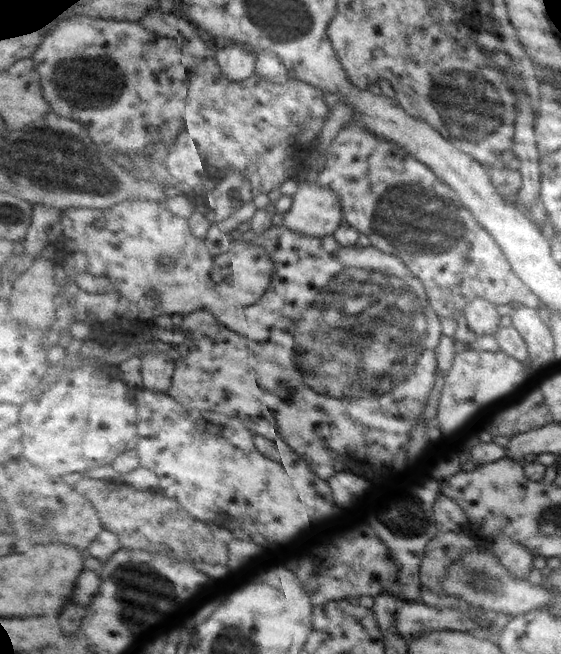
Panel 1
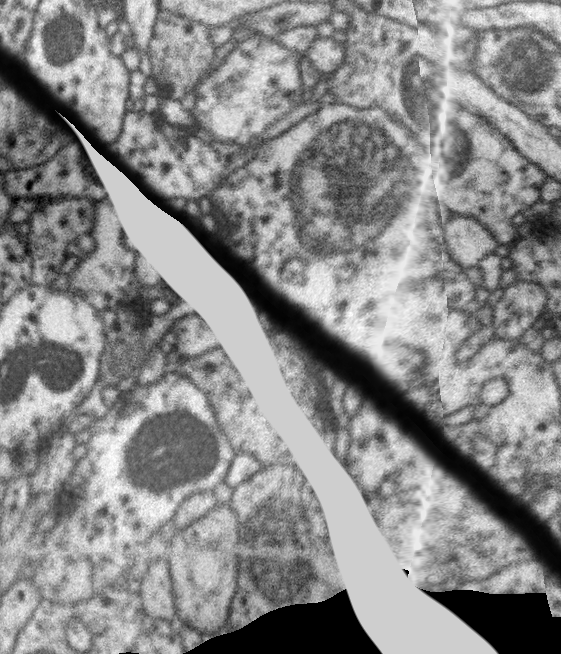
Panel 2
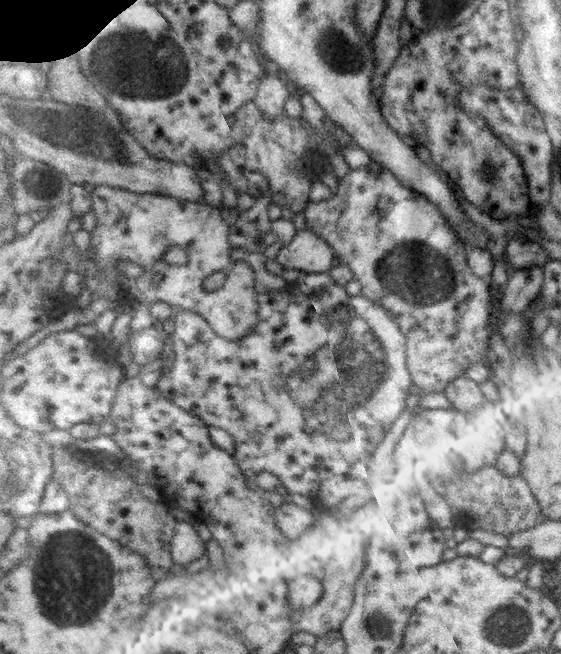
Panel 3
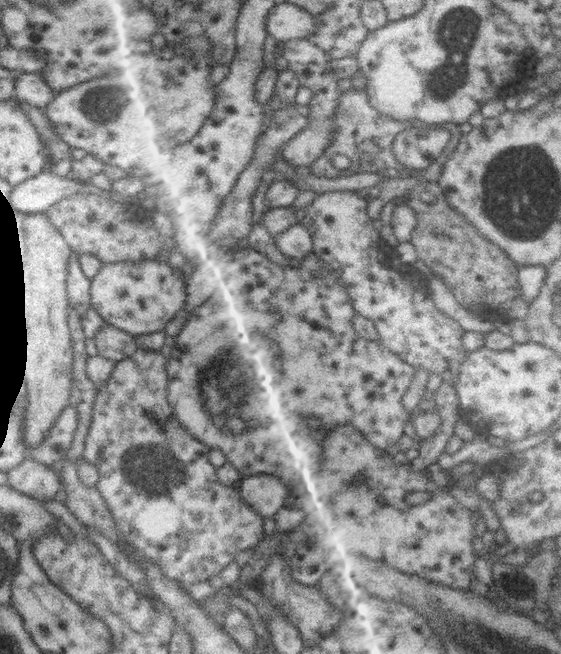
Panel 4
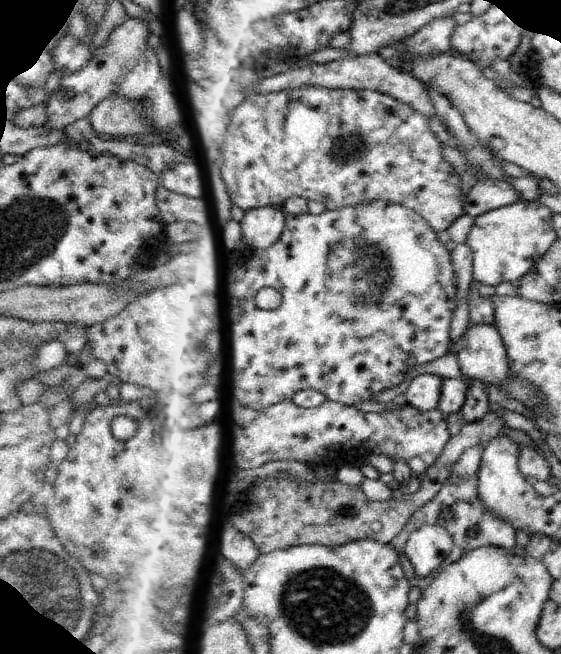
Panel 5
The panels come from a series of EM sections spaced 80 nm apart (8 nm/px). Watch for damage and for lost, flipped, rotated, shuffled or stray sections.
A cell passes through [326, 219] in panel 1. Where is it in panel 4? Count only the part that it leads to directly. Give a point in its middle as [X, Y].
[264, 495]

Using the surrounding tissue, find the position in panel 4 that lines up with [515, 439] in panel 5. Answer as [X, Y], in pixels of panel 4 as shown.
[278, 145]

